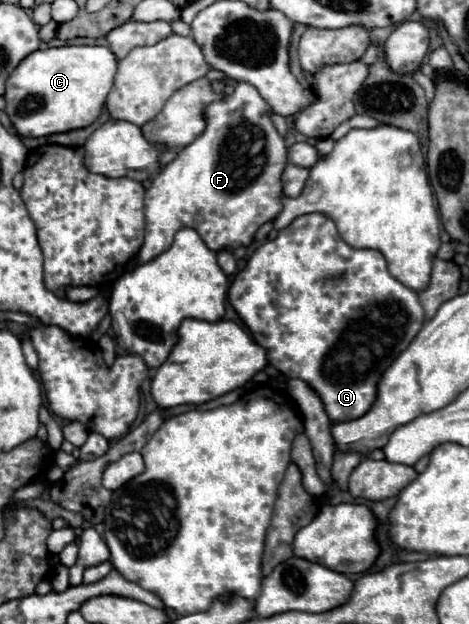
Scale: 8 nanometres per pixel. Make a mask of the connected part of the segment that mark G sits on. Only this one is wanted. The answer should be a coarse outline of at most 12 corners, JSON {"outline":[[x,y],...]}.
{"outline":[[319,213],[263,243],[229,303],[331,423],[423,327],[385,257]]}

